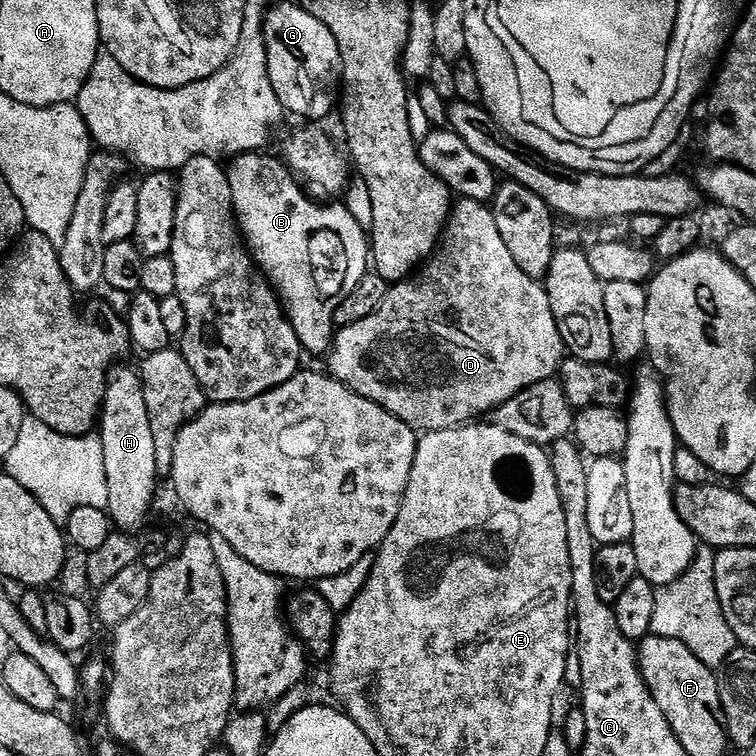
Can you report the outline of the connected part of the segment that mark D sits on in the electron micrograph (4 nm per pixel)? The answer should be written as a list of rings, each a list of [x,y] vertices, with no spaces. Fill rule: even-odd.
[[[465,200],[459,201],[460,205],[456,209],[447,213],[446,223],[443,225],[443,235],[439,239],[438,247],[427,259],[426,263],[409,279],[407,282],[396,282],[389,287],[386,298],[382,302],[382,306],[378,306],[378,310],[374,314],[370,314],[366,318],[362,318],[358,322],[353,324],[345,324],[335,333],[332,341],[330,351],[327,353],[326,361],[328,360],[327,371],[331,374],[335,380],[342,382],[350,390],[354,390],[362,398],[370,398],[370,402],[374,402],[378,406],[382,406],[390,414],[397,416],[402,422],[406,422],[410,427],[415,428],[417,433],[423,434],[426,432],[437,432],[438,430],[446,430],[447,428],[459,428],[469,422],[475,421],[477,418],[487,417],[498,406],[502,406],[506,402],[510,402],[510,398],[514,398],[519,392],[525,392],[530,386],[534,386],[538,382],[543,380],[551,380],[560,371],[560,363],[566,359],[566,349],[562,342],[562,334],[558,334],[558,322],[554,318],[554,314],[550,310],[550,298],[548,297],[547,287],[543,283],[536,280],[531,280],[522,270],[518,268],[518,263],[514,262],[513,257],[510,254],[509,247],[505,242],[502,242],[502,237],[498,232],[497,223],[495,221],[495,214],[493,209],[489,207],[487,203],[478,200]]]

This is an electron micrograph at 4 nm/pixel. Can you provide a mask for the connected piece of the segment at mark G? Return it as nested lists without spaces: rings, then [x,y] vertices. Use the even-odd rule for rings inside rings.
[[[273,3],[267,14],[264,15],[264,41],[266,42],[266,58],[270,70],[270,82],[274,86],[274,94],[282,102],[285,113],[301,116],[304,122],[320,122],[332,112],[338,104],[338,93],[341,91],[341,65],[338,45],[334,35],[318,18],[308,13],[299,3]]]

